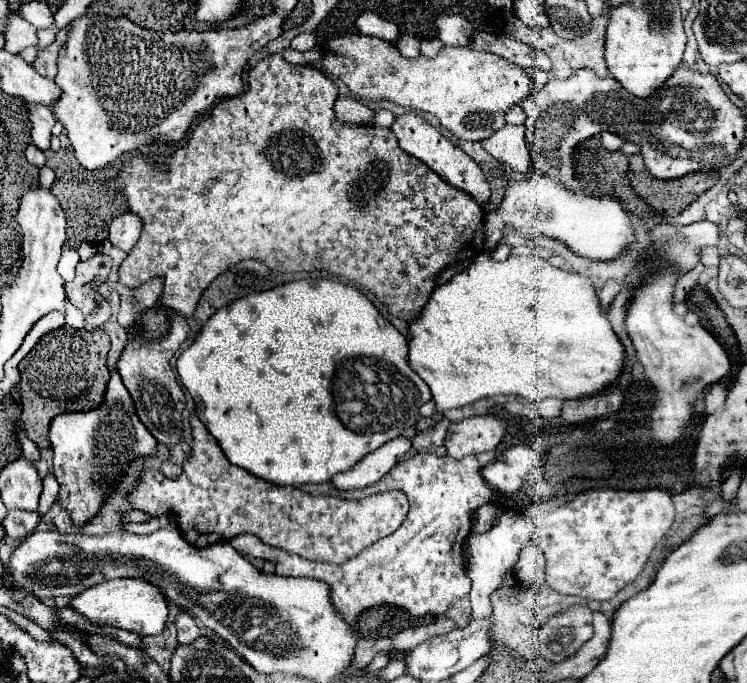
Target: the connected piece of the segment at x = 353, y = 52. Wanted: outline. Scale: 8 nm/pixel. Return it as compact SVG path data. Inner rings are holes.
M358 33L332 39L330 49L324 49L322 61L312 63L312 67L324 69L332 77L342 79L348 85L352 97L356 99L372 99L372 101L390 99L392 103L400 107L408 107L410 111L432 113L442 127L452 131L458 139L466 139L466 141L482 141L490 137L494 131L502 129L506 111L536 91L536 83L528 77L528 73L522 67L492 53L472 51L468 47L444 47L434 59L428 57L406 59L398 53L396 45L382 41L378 37L368 37Z

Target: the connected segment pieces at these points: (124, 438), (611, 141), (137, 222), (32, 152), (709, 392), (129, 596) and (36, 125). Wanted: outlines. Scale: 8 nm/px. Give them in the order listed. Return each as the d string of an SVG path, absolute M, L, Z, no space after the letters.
M116 369L108 381L104 401L94 411L62 413L50 425L50 443L54 451L54 475L60 483L58 501L70 511L74 525L82 525L92 519L104 501L104 493L114 485L124 465L134 457L146 457L156 453L156 439L140 423L134 403L120 381Z
M608 131L600 133L600 139L602 139L602 145L604 145L608 151L618 151L618 149L622 147L622 143L624 143L622 137L618 137L618 135L614 135L614 133L608 133Z
M128 211L128 213L118 215L110 223L110 237L108 237L108 241L114 247L118 247L124 253L128 253L136 245L138 237L140 237L140 231L142 231L142 219L136 213Z
M28 145L28 149L26 149L26 159L28 159L34 167L44 167L44 163L46 163L44 153L42 153L40 149L36 149L34 145Z
M720 383L708 387L708 389L706 389L706 397L704 397L706 413L712 413L712 411L724 407L724 403L726 403L726 393L728 393L726 387L722 387Z
M114 579L100 585L92 585L86 591L74 595L68 607L84 615L92 625L98 627L118 627L132 631L136 635L160 635L168 617L168 605L164 593L140 579Z
M30 105L30 121L32 121L32 143L40 149L48 149L50 131L56 120L52 111L44 105Z

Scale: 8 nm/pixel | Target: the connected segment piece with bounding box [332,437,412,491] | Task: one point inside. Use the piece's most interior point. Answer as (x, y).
(373, 467)

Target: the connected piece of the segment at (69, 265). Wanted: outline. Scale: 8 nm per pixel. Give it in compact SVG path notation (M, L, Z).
M64 249L62 251L62 259L58 263L58 273L64 277L64 281L72 281L78 261L80 261L80 257L78 257L76 249Z

